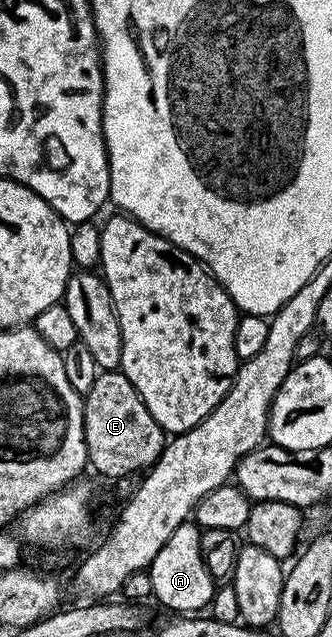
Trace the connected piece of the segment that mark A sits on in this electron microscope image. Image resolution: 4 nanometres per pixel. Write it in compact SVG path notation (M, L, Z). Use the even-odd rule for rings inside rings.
M193 520L184 522L180 527L176 527L176 531L172 531L172 539L168 539L164 547L160 547L160 555L156 555L148 570L150 585L154 588L159 603L174 609L170 611L178 615L197 614L205 610L202 608L214 597L216 583L202 562L201 538L202 529Z

